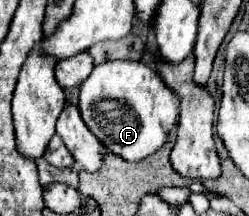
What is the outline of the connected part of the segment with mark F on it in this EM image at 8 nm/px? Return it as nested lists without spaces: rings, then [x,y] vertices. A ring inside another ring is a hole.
[[[108,61],[94,67],[92,75],[80,85],[80,113],[88,129],[104,147],[128,161],[140,161],[156,153],[178,121],[180,95],[142,61]]]

